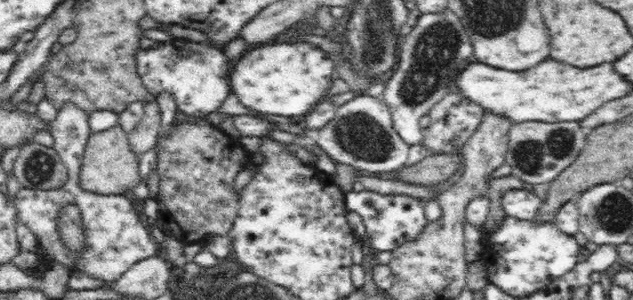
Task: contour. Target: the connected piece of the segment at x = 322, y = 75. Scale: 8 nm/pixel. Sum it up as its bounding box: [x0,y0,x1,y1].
[230,42,333,117]

